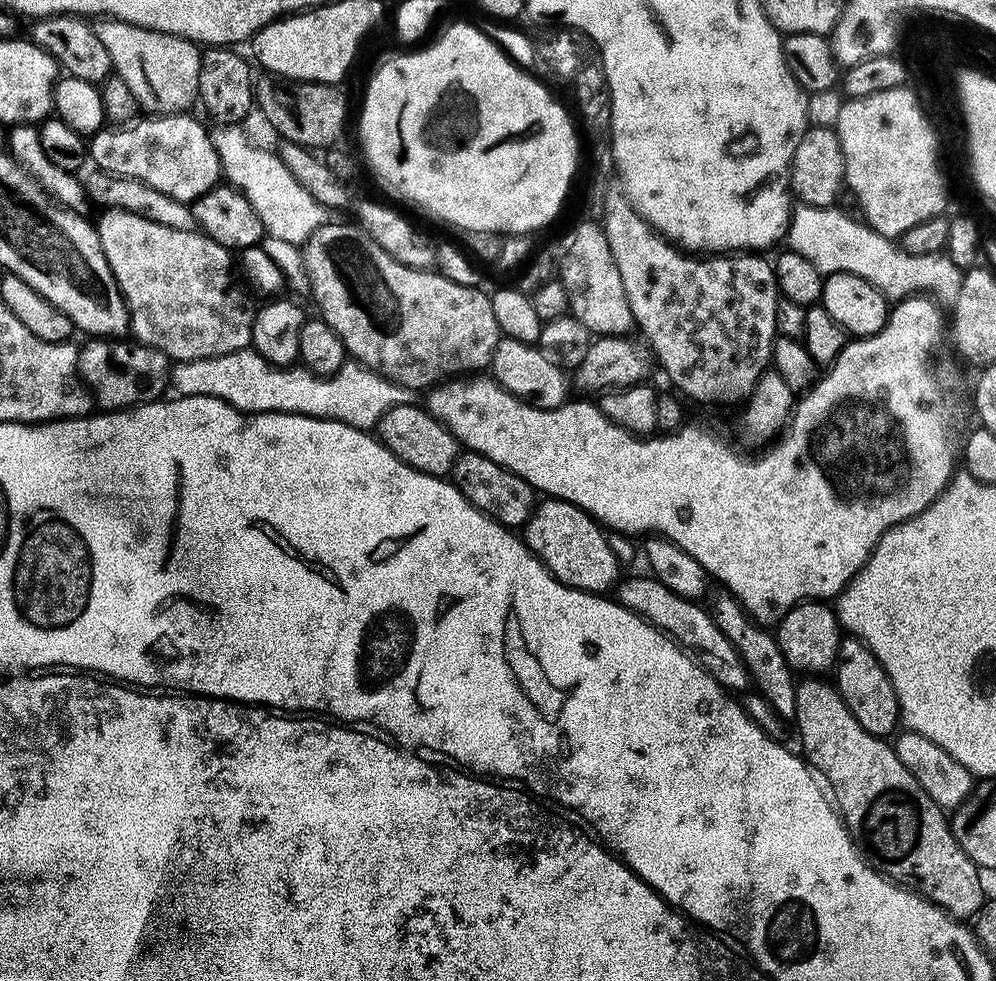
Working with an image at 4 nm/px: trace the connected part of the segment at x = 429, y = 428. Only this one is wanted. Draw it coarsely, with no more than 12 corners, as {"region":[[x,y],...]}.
{"region":[[418,404],[386,410],[375,435],[427,476],[447,477],[462,445]]}

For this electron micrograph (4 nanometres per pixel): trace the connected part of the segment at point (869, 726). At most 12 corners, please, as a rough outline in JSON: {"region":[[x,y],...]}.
{"region":[[859,638],[841,639],[834,686],[858,726],[891,737],[900,703]]}

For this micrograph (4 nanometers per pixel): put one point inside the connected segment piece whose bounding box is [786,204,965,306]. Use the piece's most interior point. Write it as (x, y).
(836, 242)

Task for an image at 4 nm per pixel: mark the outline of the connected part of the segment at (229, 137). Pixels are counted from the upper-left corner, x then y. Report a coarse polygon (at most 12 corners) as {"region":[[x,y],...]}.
{"region":[[217,127],[223,175],[267,235],[302,246],[326,210],[275,151]]}

